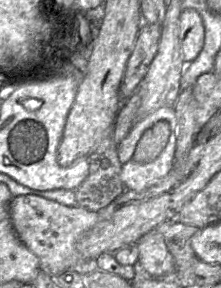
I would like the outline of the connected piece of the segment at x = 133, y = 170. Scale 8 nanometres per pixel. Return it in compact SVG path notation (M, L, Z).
M177 118L169 121L170 136L163 152L156 160L141 164L130 159L122 165L120 178L126 190L142 191L165 177L174 164L177 140Z

